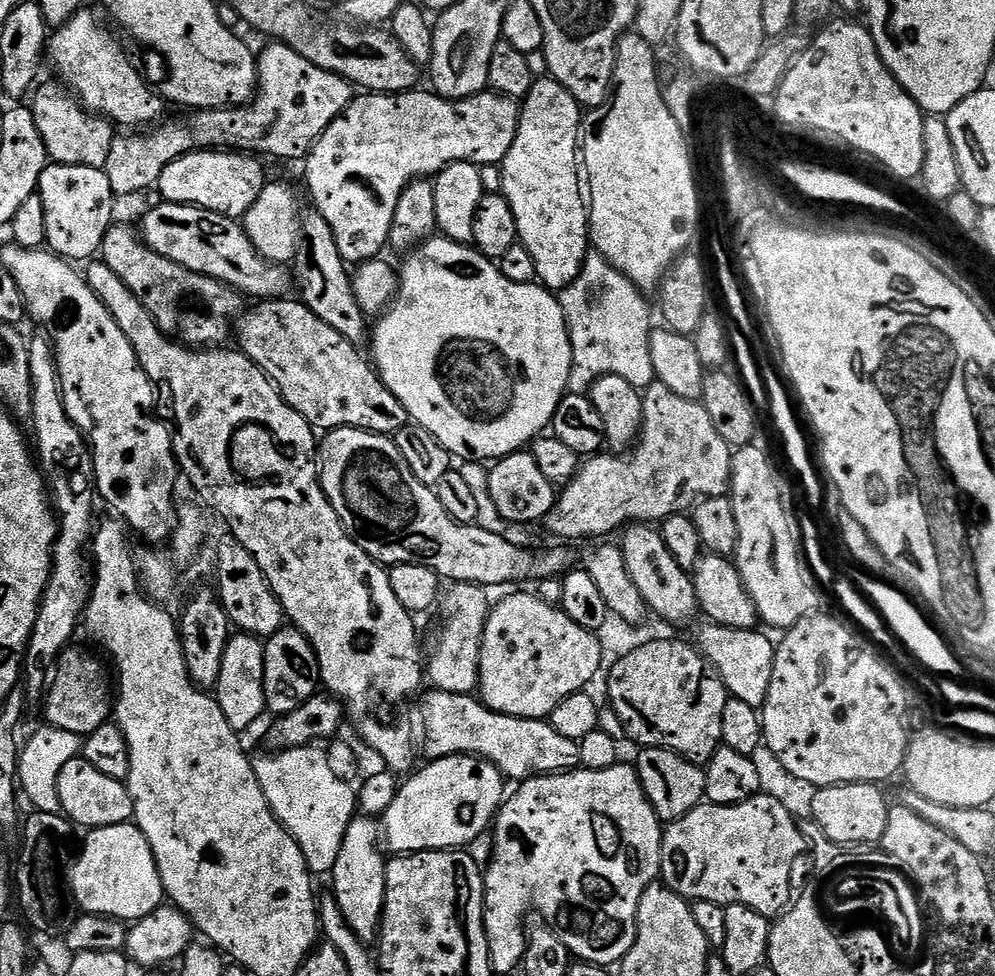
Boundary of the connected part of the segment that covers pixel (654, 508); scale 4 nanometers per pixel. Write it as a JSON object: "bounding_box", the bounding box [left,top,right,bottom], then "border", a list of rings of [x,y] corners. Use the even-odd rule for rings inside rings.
{"bounding_box":[542,382,733,541],"border":[[[653,382],[649,388],[643,389],[642,395],[644,421],[634,447],[624,458],[628,460],[616,454],[596,454],[585,459],[575,478],[563,485],[556,497],[556,505],[544,517],[542,527],[550,535],[557,536],[560,539],[557,541],[588,540],[591,536],[608,538],[611,532],[619,533],[629,522],[662,522],[668,516],[677,515],[681,511],[680,503],[691,496],[707,498],[729,495],[733,449],[718,435],[718,430],[714,430],[714,422],[710,422],[710,414],[706,414],[703,403],[678,398],[678,394],[666,390],[666,386],[659,382]]]}

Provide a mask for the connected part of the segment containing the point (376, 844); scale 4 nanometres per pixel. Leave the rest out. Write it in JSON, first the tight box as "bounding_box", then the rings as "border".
{"bounding_box":[330,818,387,942],"border":[[[354,818],[348,823],[342,838],[342,848],[338,850],[338,858],[330,873],[330,892],[336,898],[338,910],[342,910],[342,918],[359,940],[372,942],[379,937],[387,869],[386,856],[382,851],[382,832],[377,821],[372,818]]]}

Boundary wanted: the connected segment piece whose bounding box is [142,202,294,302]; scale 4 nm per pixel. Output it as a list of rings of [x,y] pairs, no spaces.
[[[165,202],[157,209],[149,209],[142,225],[142,239],[149,248],[197,276],[209,276],[220,284],[227,284],[241,297],[257,296],[257,301],[271,302],[287,297],[288,287],[293,287],[293,273],[259,256],[239,219],[189,204]]]

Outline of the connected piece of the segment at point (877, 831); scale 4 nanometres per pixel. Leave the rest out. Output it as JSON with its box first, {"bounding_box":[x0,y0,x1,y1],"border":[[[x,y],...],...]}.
{"bounding_box":[812,784,890,845],"border":[[[832,784],[828,788],[815,789],[812,796],[812,821],[820,829],[820,835],[832,844],[874,844],[879,845],[886,831],[890,801],[880,793],[875,784]]]}

